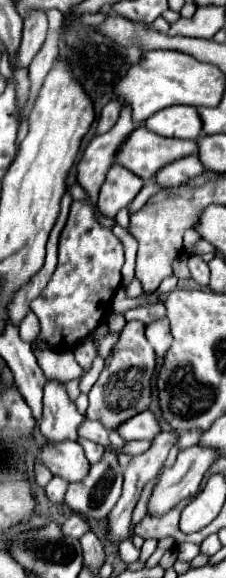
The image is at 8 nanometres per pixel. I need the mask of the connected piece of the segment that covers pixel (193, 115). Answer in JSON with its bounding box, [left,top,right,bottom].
[146,105,202,139]

